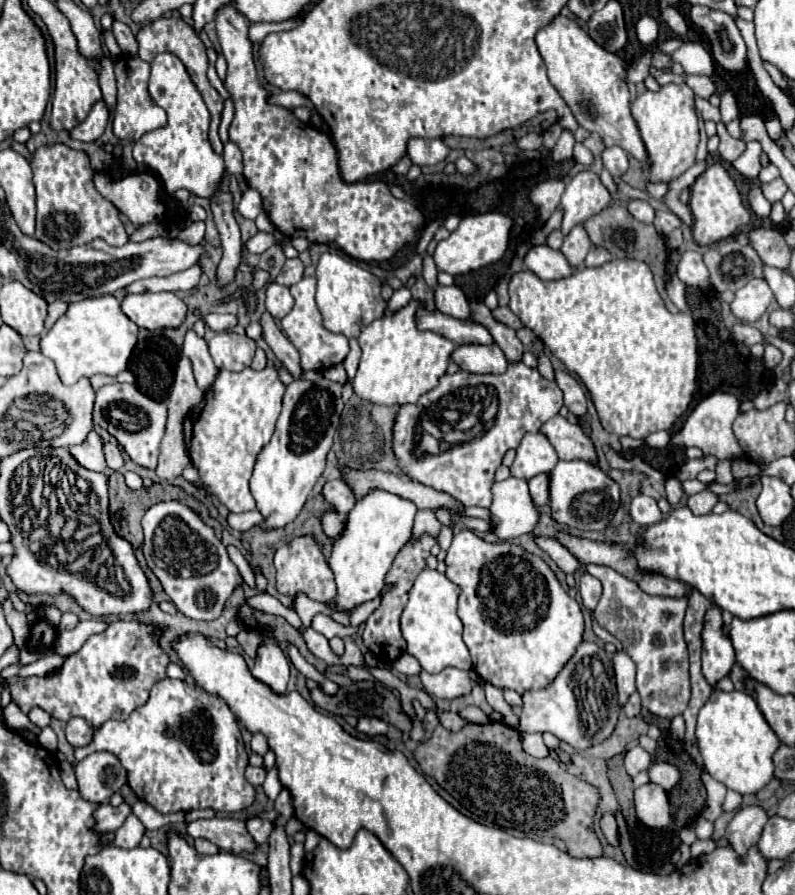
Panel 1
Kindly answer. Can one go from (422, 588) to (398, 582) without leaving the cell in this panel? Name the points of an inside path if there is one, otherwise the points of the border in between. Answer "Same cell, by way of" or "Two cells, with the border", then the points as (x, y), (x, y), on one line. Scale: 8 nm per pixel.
Two cells, with the border (406, 652), (406, 641), (401, 633), (400, 618), (407, 604), (408, 594), (415, 579), (426, 568)

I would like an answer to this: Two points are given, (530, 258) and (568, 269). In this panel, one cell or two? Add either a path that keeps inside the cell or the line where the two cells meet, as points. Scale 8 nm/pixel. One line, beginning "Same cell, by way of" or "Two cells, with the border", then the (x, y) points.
Same cell, by way of (552, 261)

